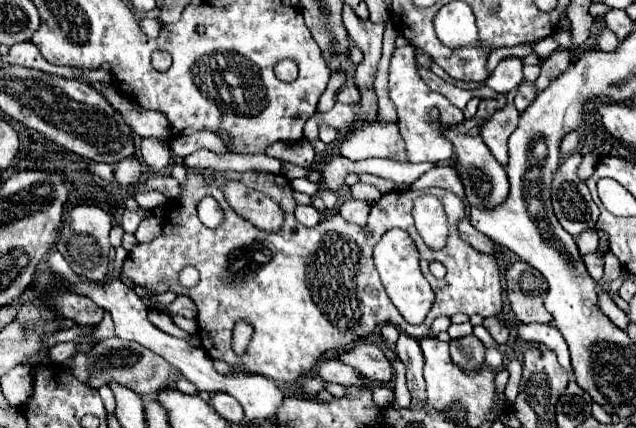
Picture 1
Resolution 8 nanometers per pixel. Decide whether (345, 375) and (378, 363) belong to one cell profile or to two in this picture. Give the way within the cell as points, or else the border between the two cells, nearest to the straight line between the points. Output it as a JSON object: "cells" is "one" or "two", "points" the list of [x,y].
{"cells":"two","points":[[335,356],[339,361],[354,367],[368,382]]}

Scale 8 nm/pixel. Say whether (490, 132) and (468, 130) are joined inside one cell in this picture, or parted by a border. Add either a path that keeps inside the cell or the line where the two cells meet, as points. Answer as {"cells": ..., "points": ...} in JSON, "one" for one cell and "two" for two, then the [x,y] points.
{"cells":"two","points":[[505,167],[493,157],[489,147],[481,139],[480,130],[485,121],[494,112],[502,109],[506,103]]}

